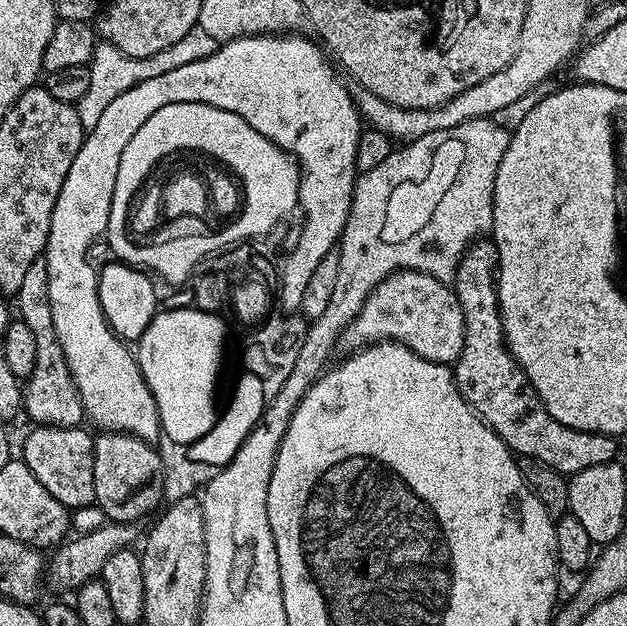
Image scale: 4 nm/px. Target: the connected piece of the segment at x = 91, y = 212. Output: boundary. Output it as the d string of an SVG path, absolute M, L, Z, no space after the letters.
M243 35L237 37L234 41L219 44L216 52L208 55L208 59L199 59L196 63L187 63L185 67L176 67L172 71L167 71L164 75L155 75L153 79L144 79L144 83L136 83L136 87L128 87L128 91L124 91L124 95L116 95L116 99L112 99L112 103L100 115L100 120L96 122L96 127L89 129L83 136L80 151L76 151L76 159L72 159L72 168L68 170L68 176L64 179L64 187L60 187L60 195L56 199L56 207L52 207L52 227L48 231L44 256L46 266L48 267L48 299L50 300L49 311L52 315L52 327L56 331L58 348L64 351L64 359L68 359L68 367L72 371L72 379L76 383L78 394L82 400L83 414L88 418L88 421L91 421L91 423L89 422L91 426L99 425L98 429L102 431L128 433L149 443L156 442L155 440L159 440L160 437L156 399L140 371L137 356L131 350L130 353L126 350L126 347L128 347L127 342L119 337L110 328L109 322L106 321L105 313L101 309L100 299L98 298L98 273L95 267L93 269L86 262L86 252L89 251L90 244L97 237L101 238L108 227L108 219L112 211L112 199L116 191L116 171L120 171L120 155L124 155L124 147L128 147L128 142L132 140L132 135L136 135L136 131L140 131L140 127L144 127L144 123L148 123L148 119L152 119L152 115L156 115L156 111L160 111L160 107L168 107L168 103L176 103L177 101L195 101L196 103L204 103L224 111L232 111L232 115L240 115L240 119L244 119L244 123L248 123L248 127L252 127L255 131L260 131L260 135L264 135L264 139L276 143L284 152L290 154L297 161L300 170L298 179L298 209L300 214L302 213L300 228L306 233L310 233L310 231L314 231L314 233L316 231L320 231L320 233L324 233L324 231L326 233L342 233L344 231L346 220L350 214L350 204L352 203L356 180L356 143L362 134L364 122L359 114L358 106L354 104L353 92L349 88L346 90L345 83L334 74L335 66L332 64L331 58L324 52L323 46L317 40L314 40L315 42L309 41L306 37L298 36L302 35Z

